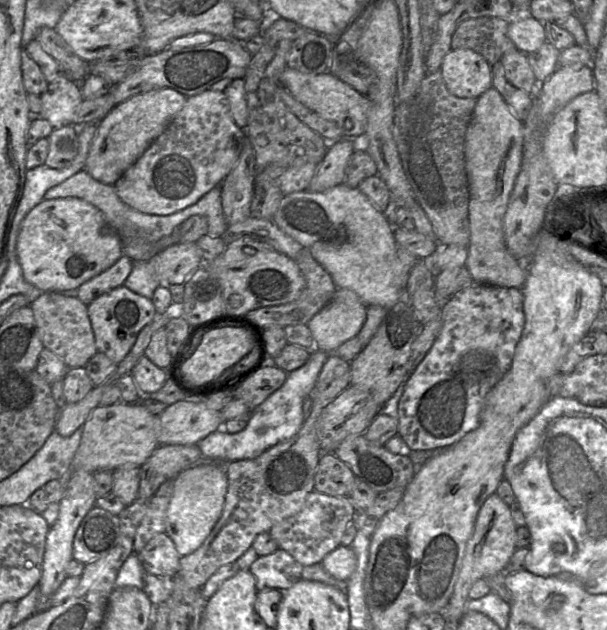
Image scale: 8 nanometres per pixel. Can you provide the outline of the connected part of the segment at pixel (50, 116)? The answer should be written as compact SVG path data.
M58 77L48 83L40 99L42 110L39 116L52 127L61 128L72 124L73 115L84 97L79 83L66 77Z

